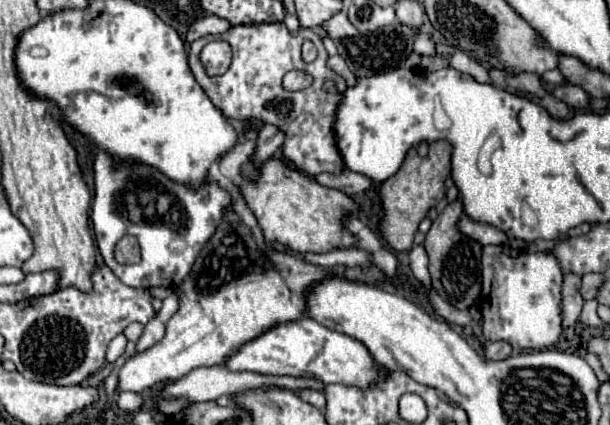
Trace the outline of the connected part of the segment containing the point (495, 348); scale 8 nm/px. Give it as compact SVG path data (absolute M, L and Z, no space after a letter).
M491 341L485 345L485 357L487 359L505 359L511 355L511 345L503 341Z

